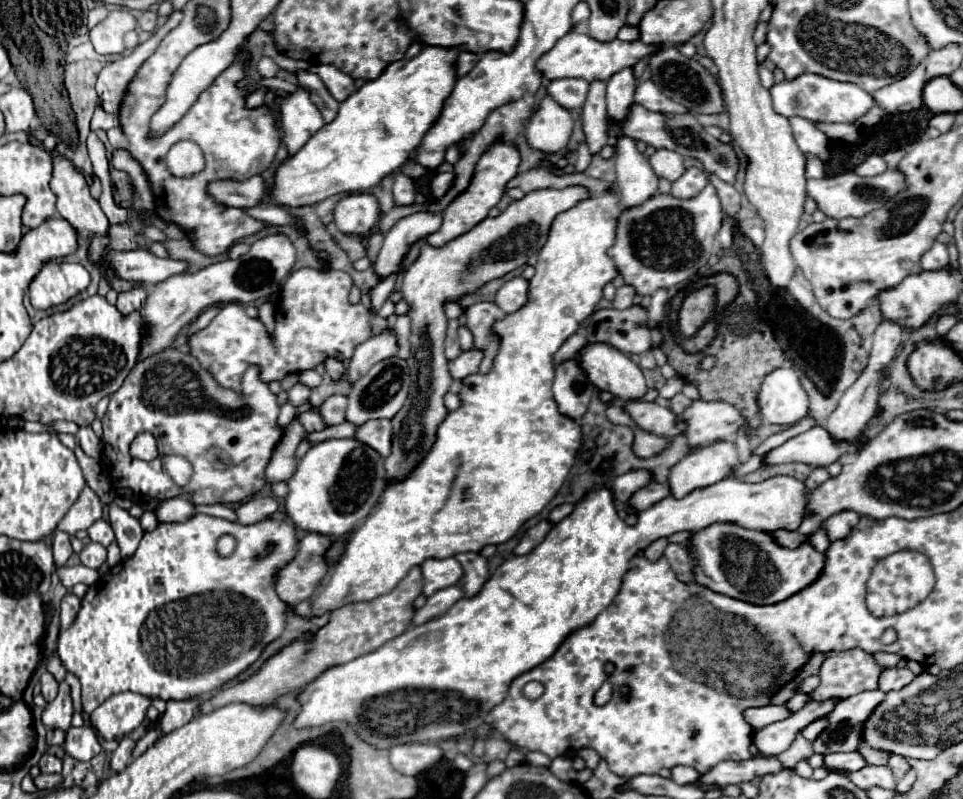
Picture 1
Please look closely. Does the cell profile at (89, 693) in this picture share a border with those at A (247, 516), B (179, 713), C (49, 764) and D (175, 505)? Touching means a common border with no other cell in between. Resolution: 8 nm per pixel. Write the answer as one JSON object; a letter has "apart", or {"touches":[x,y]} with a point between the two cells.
{"A":{"touches":[253,523]},"B":{"touches":[185,699]},"C":"apart","D":{"touches":[179,521]}}

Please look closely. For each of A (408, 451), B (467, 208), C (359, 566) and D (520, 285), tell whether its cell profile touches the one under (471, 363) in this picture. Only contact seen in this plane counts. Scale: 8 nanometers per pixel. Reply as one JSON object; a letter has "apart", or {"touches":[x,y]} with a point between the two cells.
{"A":{"touches":[449,371]},"B":"apart","C":{"touches":[468,375]},"D":"apart"}

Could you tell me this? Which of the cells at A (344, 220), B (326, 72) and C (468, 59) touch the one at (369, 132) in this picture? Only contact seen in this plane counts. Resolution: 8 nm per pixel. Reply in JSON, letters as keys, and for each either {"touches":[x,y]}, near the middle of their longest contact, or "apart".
{"A":{"touches":[355,192]},"B":{"touches":[348,96]},"C":{"touches":[454,65]}}

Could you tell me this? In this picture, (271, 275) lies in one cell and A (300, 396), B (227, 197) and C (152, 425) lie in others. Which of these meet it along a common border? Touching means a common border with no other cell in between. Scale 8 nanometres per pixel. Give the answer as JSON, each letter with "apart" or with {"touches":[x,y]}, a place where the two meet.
{"A":"apart","B":"apart","C":{"touches":[157,351]}}

